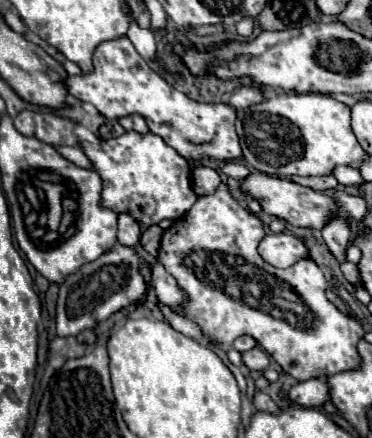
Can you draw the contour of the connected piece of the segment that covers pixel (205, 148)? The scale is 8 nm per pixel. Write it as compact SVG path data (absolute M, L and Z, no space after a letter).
M120 37L114 41L104 41L94 51L94 73L82 75L82 77L68 77L68 91L80 101L92 103L106 119L118 119L132 113L138 113L146 119L152 133L160 135L170 147L174 147L182 157L186 159L200 159L202 155L208 155L212 159L238 159L242 149L238 143L238 135L234 131L236 121L236 109L228 103L196 103L190 101L184 93L176 91L172 85L168 85L156 71L148 67L148 63L138 55L134 45L128 37Z

